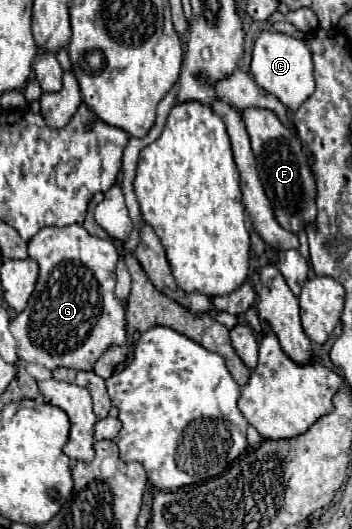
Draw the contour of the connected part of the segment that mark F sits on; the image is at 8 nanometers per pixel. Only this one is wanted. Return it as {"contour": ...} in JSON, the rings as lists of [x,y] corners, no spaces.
{"contour":[[[246,108],[242,110],[242,118],[252,140],[260,182],[266,190],[266,196],[270,198],[278,224],[290,230],[292,234],[304,232],[306,226],[314,226],[318,190],[314,186],[314,174],[308,166],[308,158],[302,150],[302,144],[298,142],[298,136],[292,130],[288,130],[272,110]]]}

